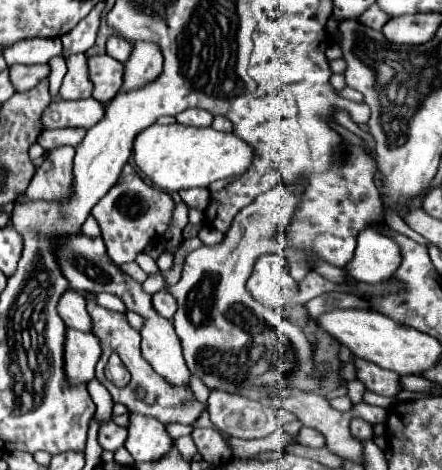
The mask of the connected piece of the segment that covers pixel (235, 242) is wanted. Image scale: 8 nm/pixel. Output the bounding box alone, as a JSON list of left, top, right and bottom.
[169,178,321,402]

